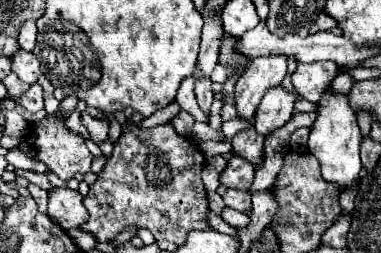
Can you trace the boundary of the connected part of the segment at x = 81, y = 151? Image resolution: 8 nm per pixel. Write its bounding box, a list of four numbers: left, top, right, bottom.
[30,113,92,179]

